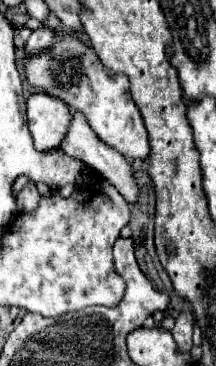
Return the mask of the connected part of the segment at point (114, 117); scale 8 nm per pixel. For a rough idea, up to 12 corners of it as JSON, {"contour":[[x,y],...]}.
{"contour":[[64,38],[24,60],[28,82],[84,112],[104,144],[148,156],[126,76]]}

